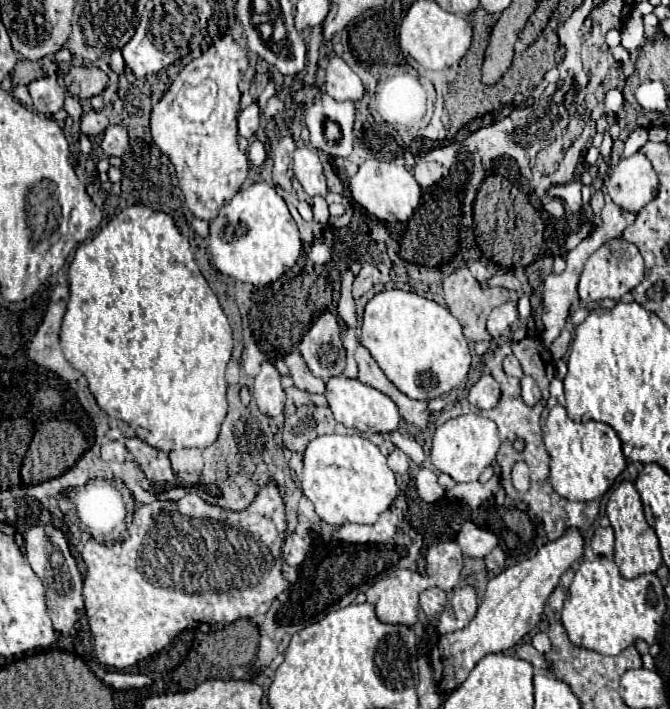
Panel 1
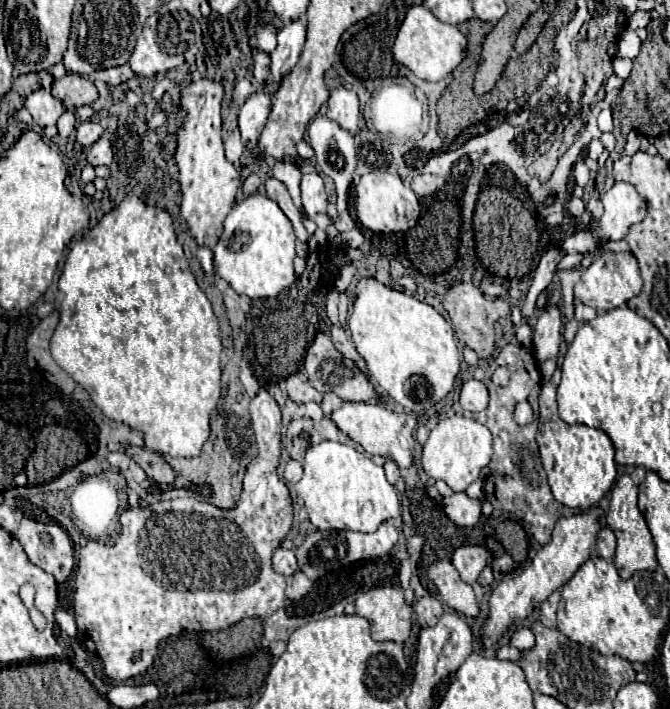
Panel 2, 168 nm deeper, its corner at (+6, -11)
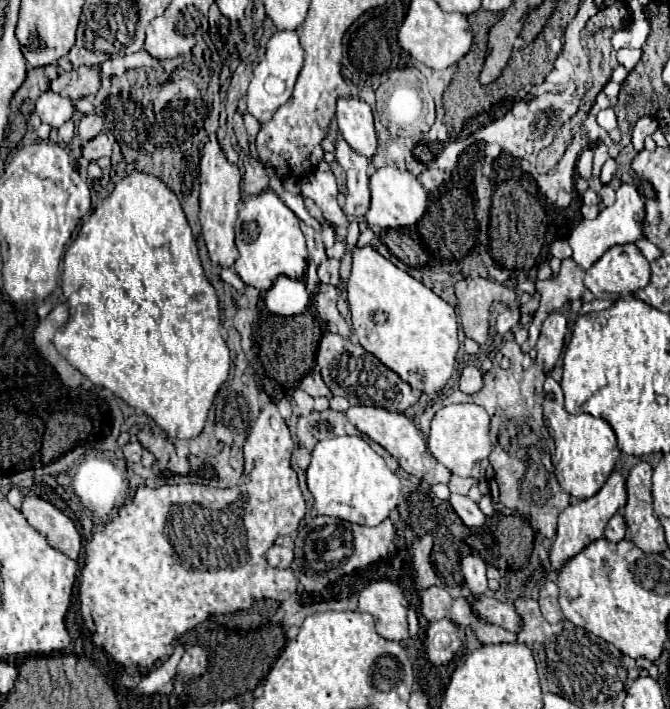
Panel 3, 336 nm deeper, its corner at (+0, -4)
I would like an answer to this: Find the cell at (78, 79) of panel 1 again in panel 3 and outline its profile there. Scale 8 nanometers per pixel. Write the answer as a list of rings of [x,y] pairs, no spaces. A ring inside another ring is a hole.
[[[82,66],[70,72],[62,72],[56,80],[52,80],[52,90],[60,96],[68,96],[70,100],[78,100],[84,96],[94,96],[100,88],[100,72]]]

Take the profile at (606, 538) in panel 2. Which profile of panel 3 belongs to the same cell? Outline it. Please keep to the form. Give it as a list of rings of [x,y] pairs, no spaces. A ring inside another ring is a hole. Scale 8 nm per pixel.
[[[614,514],[610,518],[610,522],[606,524],[606,532],[604,532],[606,540],[618,544],[624,536],[626,536],[626,524],[624,524],[624,518],[620,514]]]

